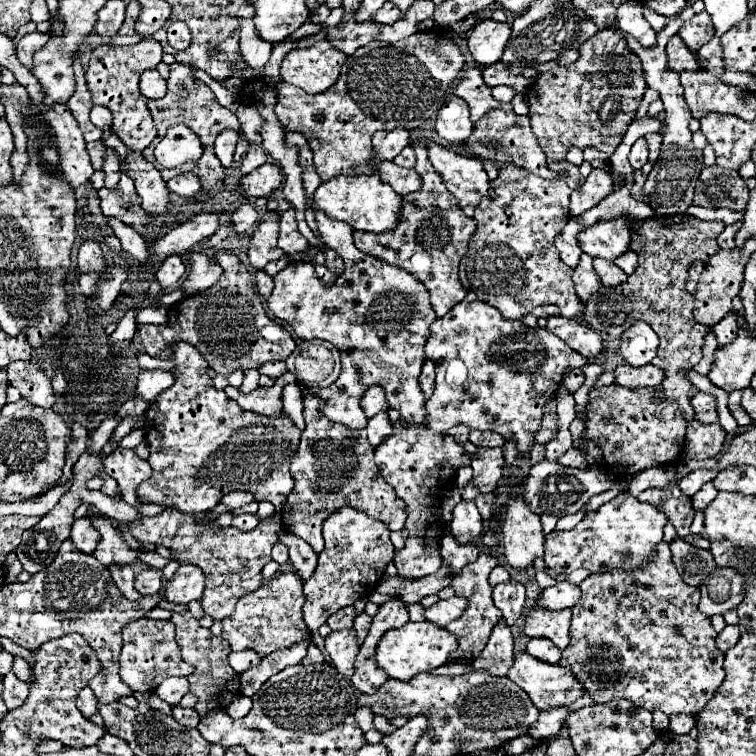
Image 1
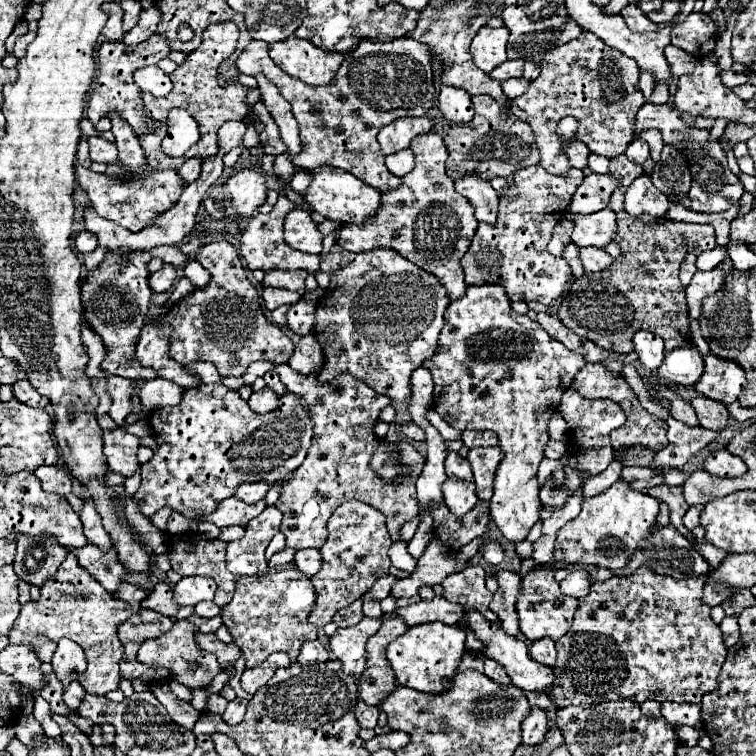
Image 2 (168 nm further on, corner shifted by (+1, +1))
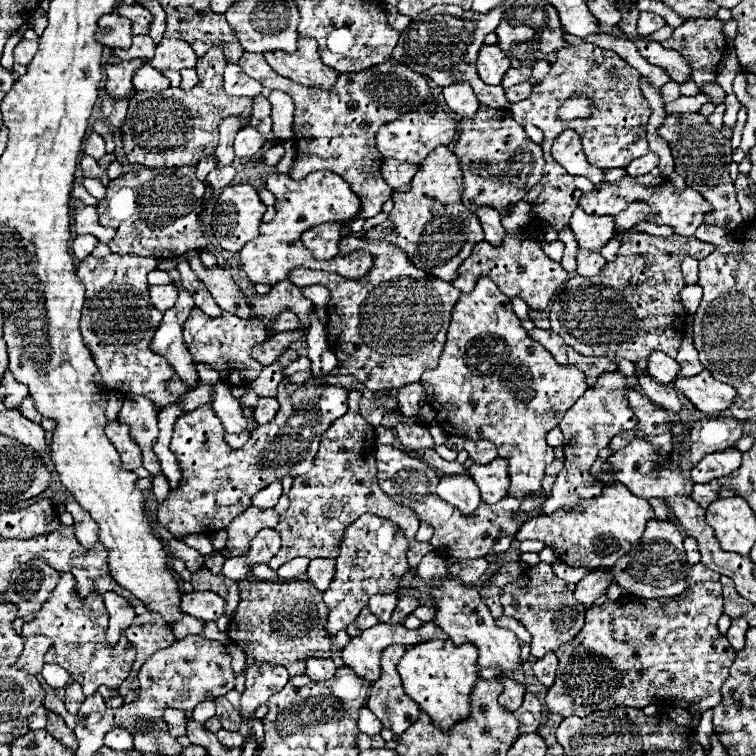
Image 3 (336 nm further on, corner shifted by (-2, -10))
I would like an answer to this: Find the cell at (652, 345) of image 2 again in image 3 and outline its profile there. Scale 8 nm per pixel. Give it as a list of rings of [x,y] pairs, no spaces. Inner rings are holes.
[[[653,352],[649,356],[649,364],[647,364],[647,374],[651,378],[655,378],[657,382],[661,384],[673,384],[677,380],[677,374],[679,374],[679,364],[669,358],[667,354],[663,352]]]

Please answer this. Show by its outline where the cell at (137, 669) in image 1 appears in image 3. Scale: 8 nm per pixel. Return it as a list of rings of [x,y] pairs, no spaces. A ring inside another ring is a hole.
[[[105,574],[101,580],[97,578],[95,582],[97,582],[97,584],[95,584],[95,592],[97,592],[97,594],[105,594],[105,592],[113,590],[113,592],[121,594],[121,596],[135,608],[135,622],[125,630],[127,640],[129,640],[129,642],[135,646],[135,650],[137,650],[137,658],[135,658],[135,662],[133,662],[133,670],[131,670],[129,678],[119,686],[119,696],[125,698],[125,692],[127,692],[127,690],[135,690],[135,688],[139,686],[139,682],[137,682],[137,672],[139,672],[139,668],[143,666],[143,662],[145,662],[149,656],[153,656],[157,650],[169,648],[169,646],[175,642],[175,636],[173,636],[171,628],[167,628],[165,620],[163,620],[157,612],[147,610],[131,592],[119,588],[119,584],[115,584],[109,574]]]

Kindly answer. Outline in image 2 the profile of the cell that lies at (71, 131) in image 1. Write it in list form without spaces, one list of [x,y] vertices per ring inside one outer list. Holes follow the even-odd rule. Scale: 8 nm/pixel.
[[[76,165],[76,181],[90,195],[92,207],[100,217],[106,217],[114,221],[116,225],[126,227],[130,231],[138,231],[144,225],[150,225],[158,213],[162,213],[164,209],[170,209],[172,201],[180,197],[180,189],[184,187],[184,181],[180,181],[178,171],[170,171],[170,169],[152,171],[152,173],[144,171],[140,175],[116,179],[106,173],[98,175],[94,171],[84,169],[82,165]]]

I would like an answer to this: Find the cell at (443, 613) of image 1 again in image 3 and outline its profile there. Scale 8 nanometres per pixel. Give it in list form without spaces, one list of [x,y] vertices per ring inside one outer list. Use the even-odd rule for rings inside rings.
[[[381,622],[369,630],[365,630],[361,636],[351,638],[351,642],[341,650],[341,656],[343,656],[343,662],[357,672],[357,676],[365,676],[365,680],[375,682],[381,676],[381,662],[379,660],[381,660],[381,652],[387,646],[393,646],[393,644],[415,646],[415,644],[421,644],[427,640],[447,640],[447,638],[449,636],[439,626],[435,626],[435,622],[427,622],[419,630],[407,630],[403,624],[383,624]]]

